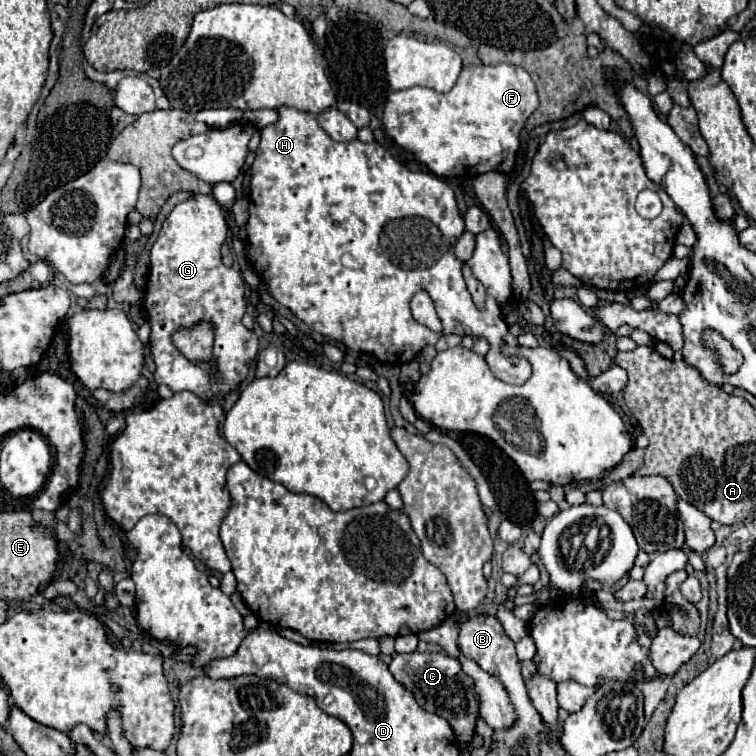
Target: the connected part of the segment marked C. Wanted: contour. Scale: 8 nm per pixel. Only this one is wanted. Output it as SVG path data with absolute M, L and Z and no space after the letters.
M396 653L390 663L390 673L402 685L406 685L416 701L430 713L446 717L460 743L470 743L474 723L478 719L478 701L474 701L474 683L462 673L460 661L446 653Z

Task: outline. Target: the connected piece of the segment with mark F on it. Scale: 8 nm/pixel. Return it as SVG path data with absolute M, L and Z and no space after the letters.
M474 65L464 67L456 85L448 93L438 93L428 87L410 87L404 91L392 91L384 107L386 133L406 151L410 151L420 163L424 163L438 177L476 177L480 173L498 171L510 173L520 149L520 131L526 119L538 109L536 85L528 71L518 65Z

